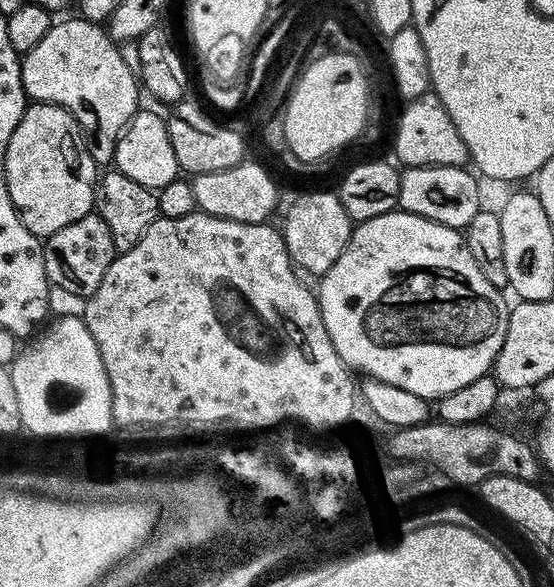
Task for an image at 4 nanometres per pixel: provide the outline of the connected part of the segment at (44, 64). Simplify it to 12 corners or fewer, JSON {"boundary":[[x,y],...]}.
{"boundary":[[59,20],[24,54],[31,102],[67,109],[113,162],[140,81],[101,24]]}

